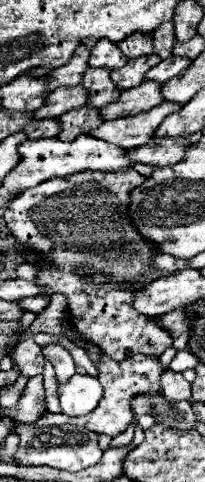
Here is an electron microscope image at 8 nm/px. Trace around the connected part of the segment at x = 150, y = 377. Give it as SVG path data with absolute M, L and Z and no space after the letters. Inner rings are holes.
M100 353L100 363L98 367L98 381L104 387L104 397L100 401L100 405L88 413L88 415L80 417L72 417L63 413L46 413L42 419L38 419L34 425L36 427L59 427L64 424L78 425L78 427L86 427L88 431L94 433L106 433L110 437L120 435L126 431L126 427L130 423L134 423L134 411L132 411L132 397L134 395L148 395L148 393L163 393L160 385L160 375L166 371L166 367L160 365L160 359L152 359L148 355L132 355L132 359L124 359L124 361L114 361L108 359L108 355Z

